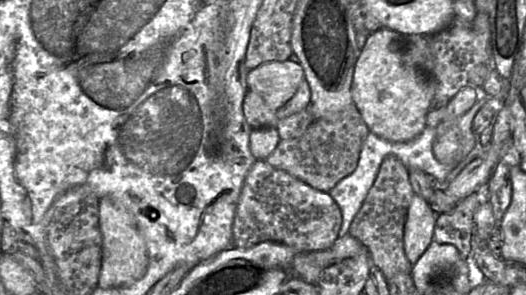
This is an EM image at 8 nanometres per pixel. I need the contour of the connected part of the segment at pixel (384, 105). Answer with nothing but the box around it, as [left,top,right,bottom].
[352,28,436,142]

